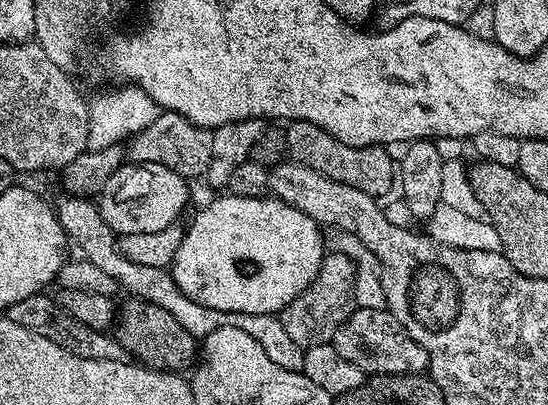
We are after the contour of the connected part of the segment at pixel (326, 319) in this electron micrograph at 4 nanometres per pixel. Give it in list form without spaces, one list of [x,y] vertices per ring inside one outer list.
[[[327,253],[318,268],[318,274],[296,300],[292,300],[280,312],[288,336],[303,348],[315,344],[330,344],[340,324],[355,309],[354,261],[343,254]]]

